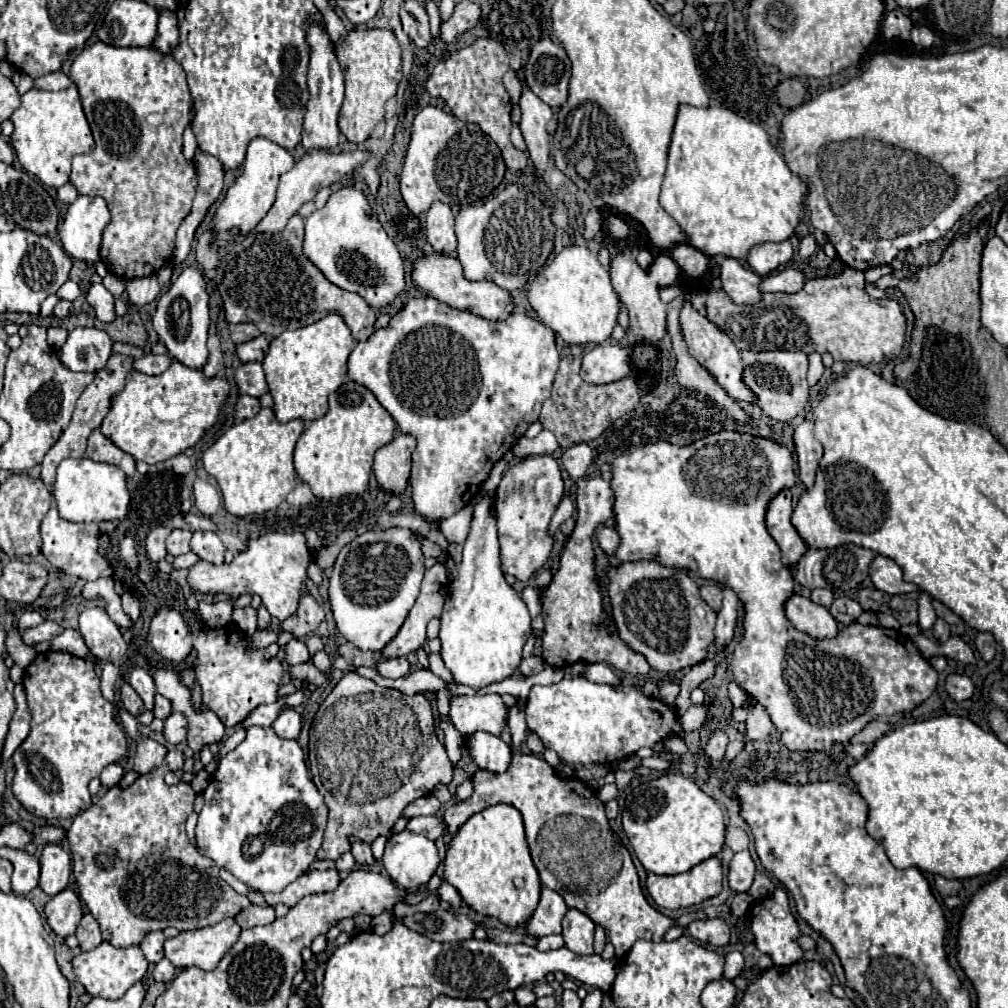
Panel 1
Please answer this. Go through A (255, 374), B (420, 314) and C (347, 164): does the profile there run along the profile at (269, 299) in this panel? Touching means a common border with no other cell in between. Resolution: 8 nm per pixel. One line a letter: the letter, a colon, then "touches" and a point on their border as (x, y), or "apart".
A: apart
B: touches (367, 338)
C: touches (278, 231)

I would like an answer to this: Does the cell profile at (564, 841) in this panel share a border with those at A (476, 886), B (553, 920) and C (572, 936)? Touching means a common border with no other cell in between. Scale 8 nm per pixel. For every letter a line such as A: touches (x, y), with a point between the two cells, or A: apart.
A: touches (524, 833)
B: touches (557, 893)
C: touches (583, 913)

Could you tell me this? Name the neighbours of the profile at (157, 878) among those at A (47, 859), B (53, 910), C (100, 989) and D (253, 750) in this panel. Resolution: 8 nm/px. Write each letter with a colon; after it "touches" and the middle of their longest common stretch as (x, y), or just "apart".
A: touches (71, 864)
B: touches (79, 898)
C: touches (117, 946)
D: touches (208, 857)

